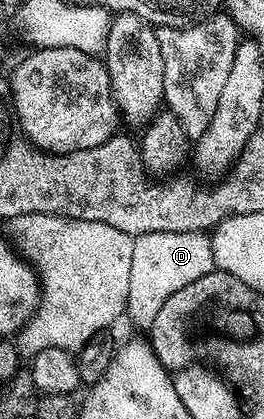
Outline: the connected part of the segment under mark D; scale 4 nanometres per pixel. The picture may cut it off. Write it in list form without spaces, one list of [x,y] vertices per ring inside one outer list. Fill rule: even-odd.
[[[142,233],[133,237],[131,279],[128,282],[127,315],[148,328],[173,293],[215,269],[211,240],[207,233]]]

